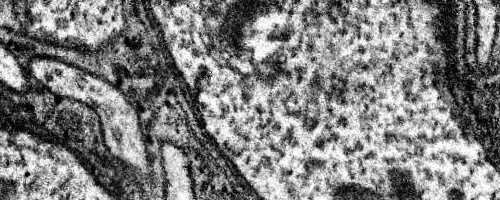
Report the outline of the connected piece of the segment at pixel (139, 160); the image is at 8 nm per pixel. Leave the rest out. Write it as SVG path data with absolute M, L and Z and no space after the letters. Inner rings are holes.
M34 56L28 62L28 72L42 82L46 88L50 88L56 96L66 96L70 100L78 100L88 104L90 108L94 108L100 116L102 122L102 132L104 132L104 142L108 146L108 150L120 158L126 166L140 170L142 174L148 174L148 152L146 152L146 144L142 138L142 130L140 130L140 122L138 122L138 110L126 100L126 96L122 94L122 90L114 84L110 84L108 80L104 80L102 76L96 76L88 70L82 70L78 66L66 64L62 60L56 58L46 58L46 56Z

